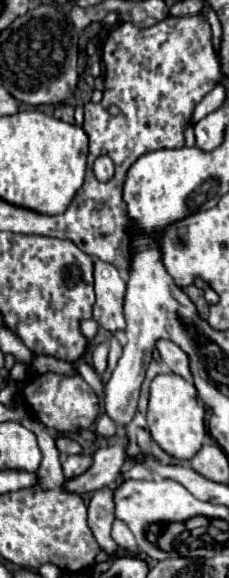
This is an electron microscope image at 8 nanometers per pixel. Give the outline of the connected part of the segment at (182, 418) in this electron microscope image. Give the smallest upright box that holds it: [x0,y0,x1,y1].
[147,373,207,459]

